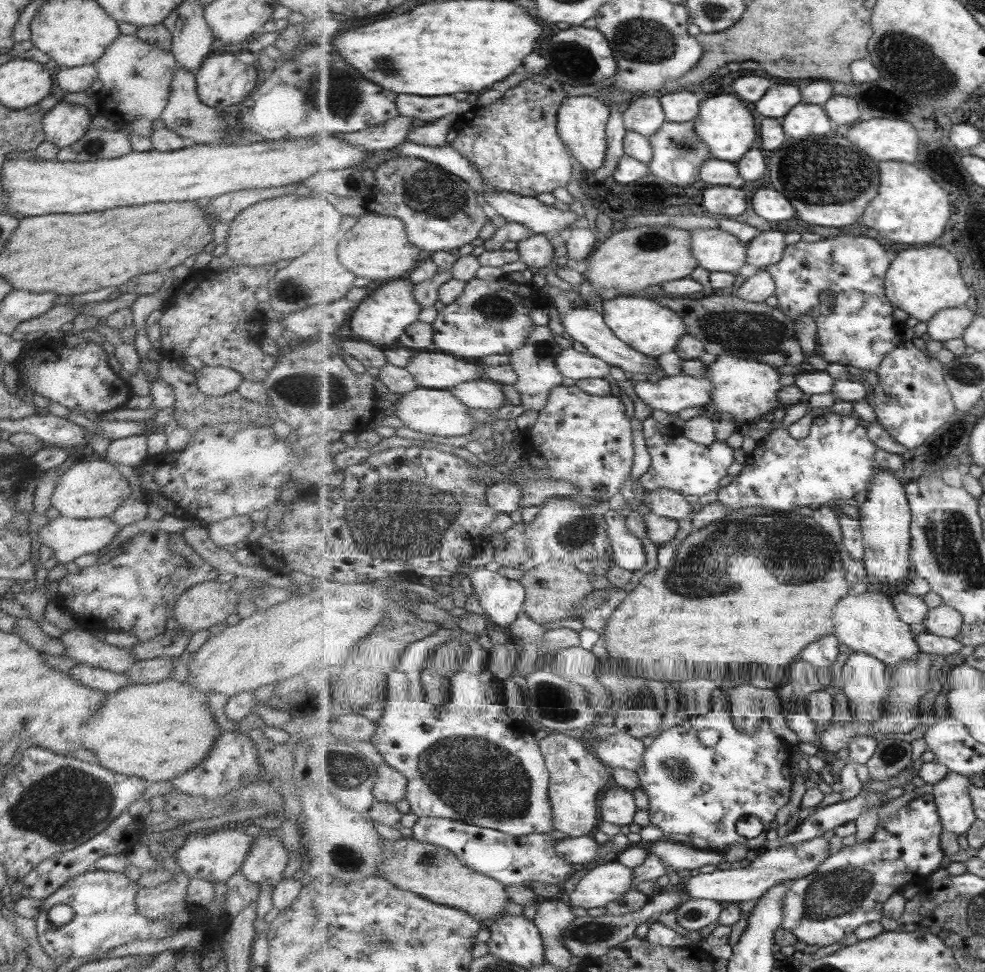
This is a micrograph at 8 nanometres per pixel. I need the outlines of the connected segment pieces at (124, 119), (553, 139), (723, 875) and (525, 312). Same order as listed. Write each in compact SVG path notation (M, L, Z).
M119 33L93 66L97 70L97 79L103 83L95 95L99 115L107 116L125 134L148 137L153 132L152 121L159 118L167 104L170 83L178 67L171 52L161 51L134 34Z
M546 75L533 76L511 88L497 102L484 107L474 106L468 113L459 116L453 130L457 138L453 145L462 155L472 160L486 181L501 192L511 192L520 196L535 197L538 194L553 193L557 188L567 186L573 174L573 154L569 154L567 145L559 136L558 112L569 97L565 94L563 82L551 81Z
M820 836L799 844L770 846L767 851L754 858L747 867L733 867L727 870L716 869L710 873L699 873L687 878L682 890L693 899L707 899L717 902L740 903L759 900L771 887L783 881L806 877L815 872L822 862L831 856L829 841Z
M504 276L490 281L474 278L468 282L463 294L453 304L445 305L438 311L433 322L434 341L440 353L459 359L479 361L485 356L510 355L513 350L525 346L529 333L537 326L531 320L530 308L545 305L544 298L531 284L517 284Z

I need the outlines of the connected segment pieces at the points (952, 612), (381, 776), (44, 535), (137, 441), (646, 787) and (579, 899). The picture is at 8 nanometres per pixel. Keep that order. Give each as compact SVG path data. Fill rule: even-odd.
M941 604L931 609L927 620L924 622L927 633L947 638L956 638L962 631L963 615L947 604Z
M383 762L377 766L378 779L373 787L375 800L395 804L406 798L408 780L404 774Z
M58 515L56 518L48 520L47 524L41 526L36 532L41 540L40 544L53 551L53 557L61 564L72 562L82 554L97 553L107 546L115 538L119 527L110 517L78 519L68 516Z
M146 434L113 439L106 448L105 458L112 465L136 466L148 456L145 441Z
M719 690L719 706L715 710L701 716L690 716L685 724L673 726L661 732L654 740L648 742L643 755L642 767L636 770L639 775L640 789L648 795L649 818L651 824L661 828L663 833L686 834L689 837L701 837L707 840L713 849L721 854L730 844L741 843L748 848L761 846L767 840L771 830L771 822L775 821L777 812L789 802L793 790L793 774L790 759L792 746L783 740L770 722L765 719L761 724L760 733L753 736L741 732L734 725L732 704L728 692ZM706 728L719 732L719 742L715 746L705 746L699 733ZM743 816L756 816L764 826L764 831L755 838L745 838L737 832L737 822Z
M616 859L590 867L580 876L574 889L566 895L572 906L585 909L607 906L632 888L634 872Z

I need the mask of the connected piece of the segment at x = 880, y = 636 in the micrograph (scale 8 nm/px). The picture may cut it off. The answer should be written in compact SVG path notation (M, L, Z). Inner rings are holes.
M871 589L865 594L847 594L835 608L834 634L849 650L864 652L876 656L891 668L897 668L904 660L918 661L921 651L911 626L901 621L890 596L880 590Z

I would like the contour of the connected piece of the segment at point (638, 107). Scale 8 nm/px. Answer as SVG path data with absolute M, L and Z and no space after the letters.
M654 94L649 97L639 96L639 100L629 104L623 117L627 131L639 132L649 138L667 122L666 110L663 108L661 98Z

